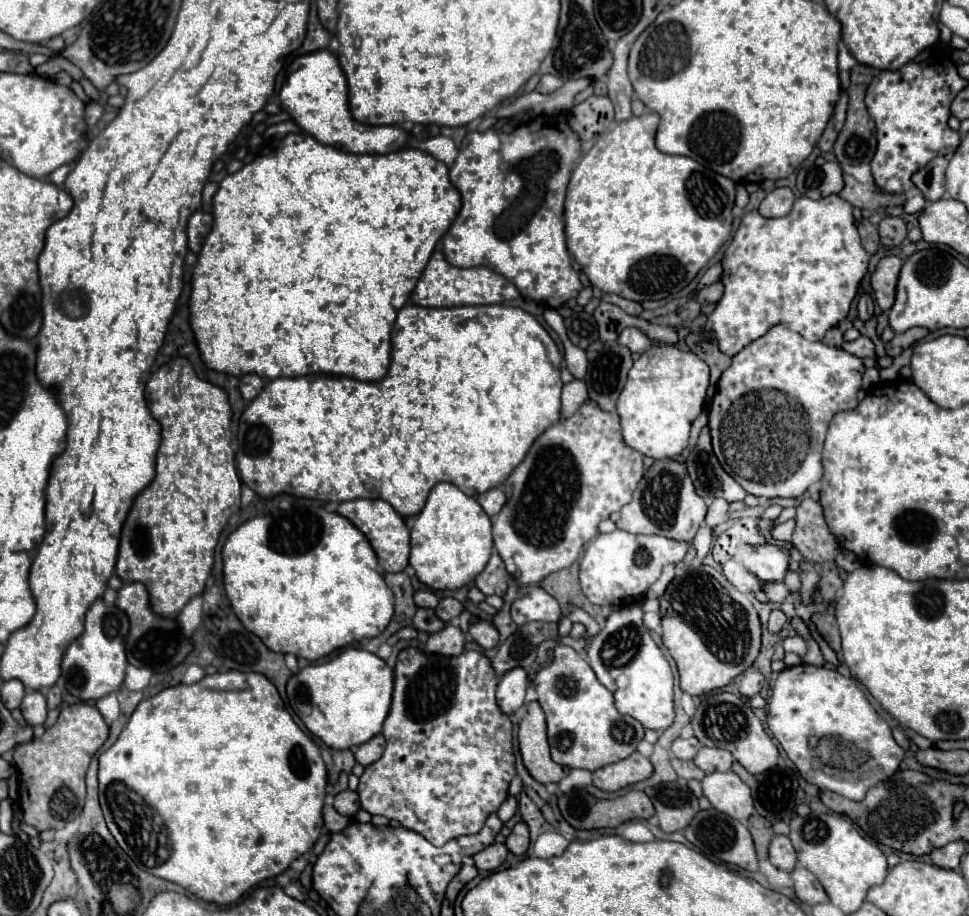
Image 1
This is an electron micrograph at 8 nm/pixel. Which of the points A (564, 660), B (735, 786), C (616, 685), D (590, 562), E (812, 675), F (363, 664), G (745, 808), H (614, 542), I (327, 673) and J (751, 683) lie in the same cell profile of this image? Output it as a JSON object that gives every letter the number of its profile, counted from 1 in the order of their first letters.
{"A":1,"B":2,"C":3,"D":4,"E":5,"F":6,"G":2,"H":4,"I":6,"J":7}

